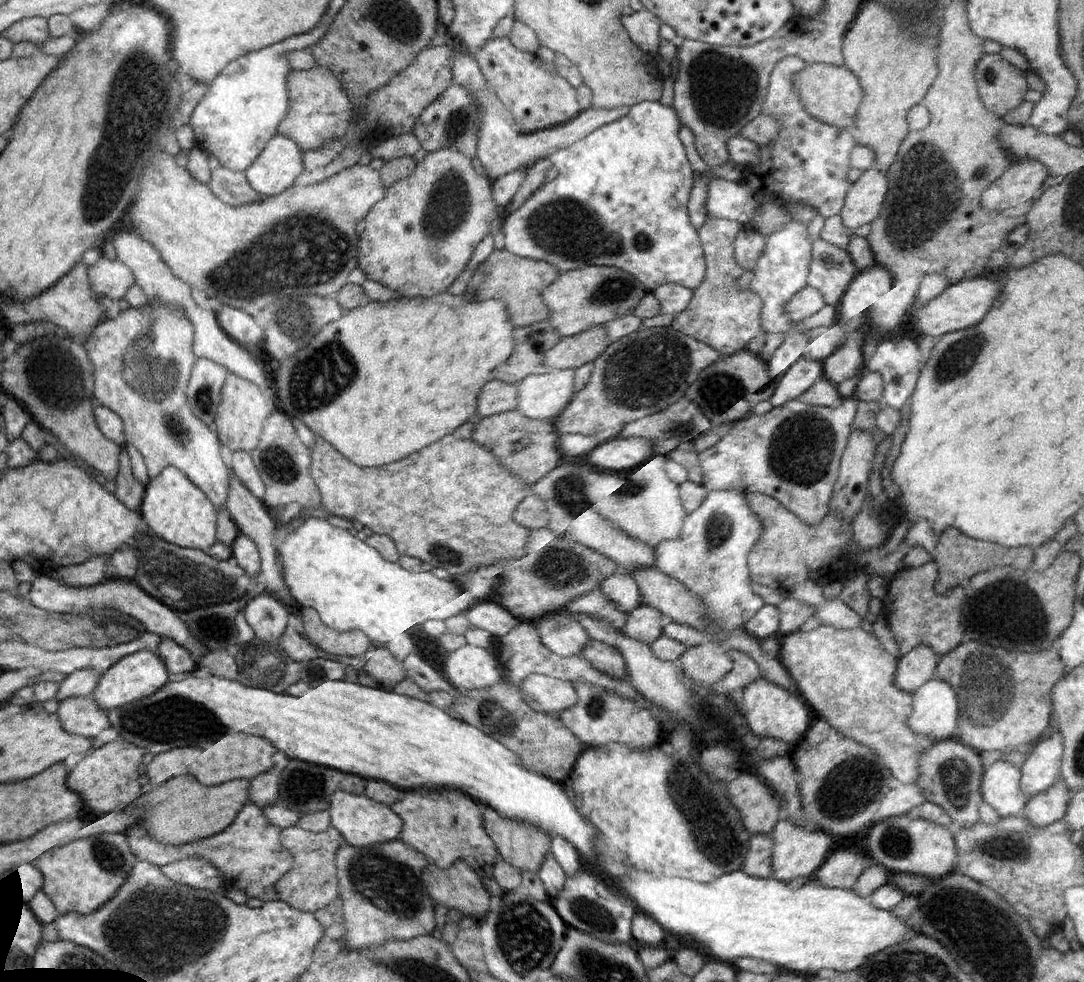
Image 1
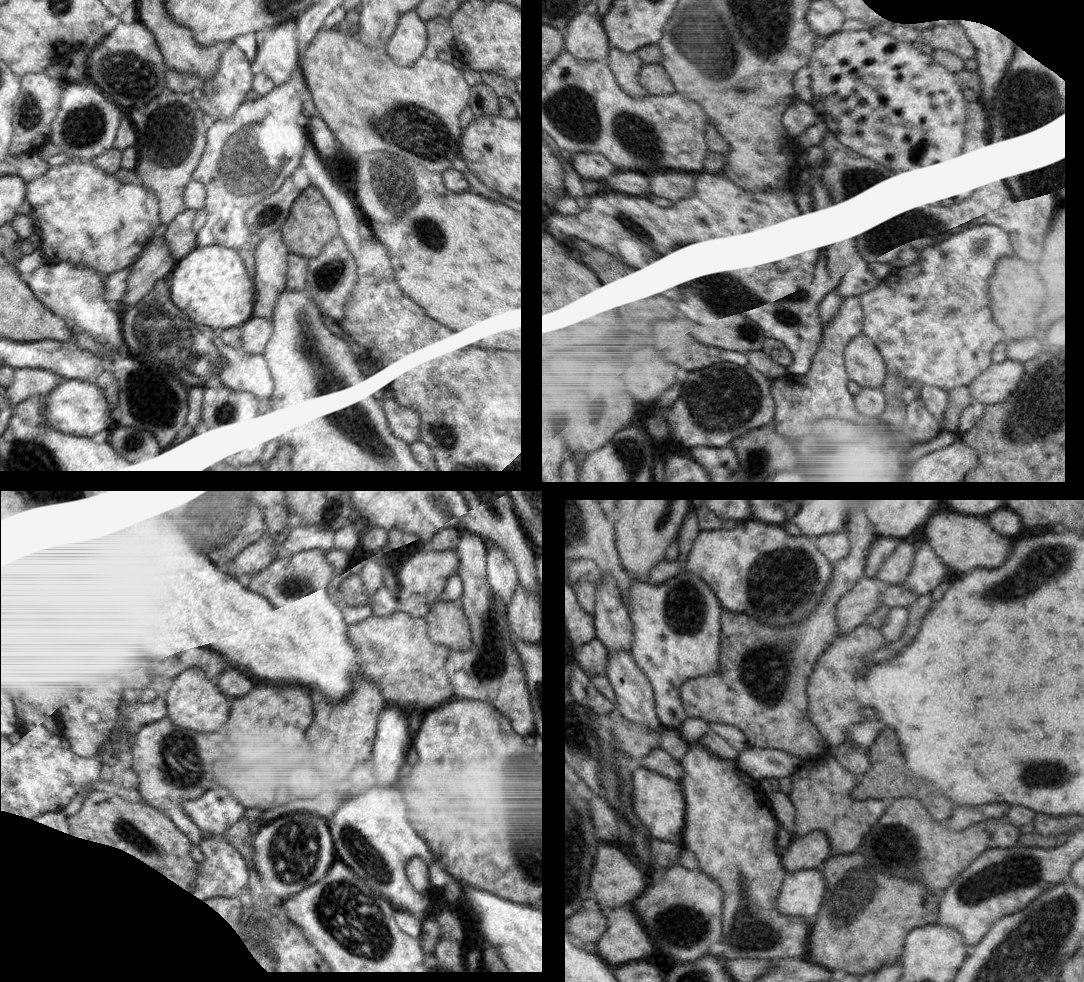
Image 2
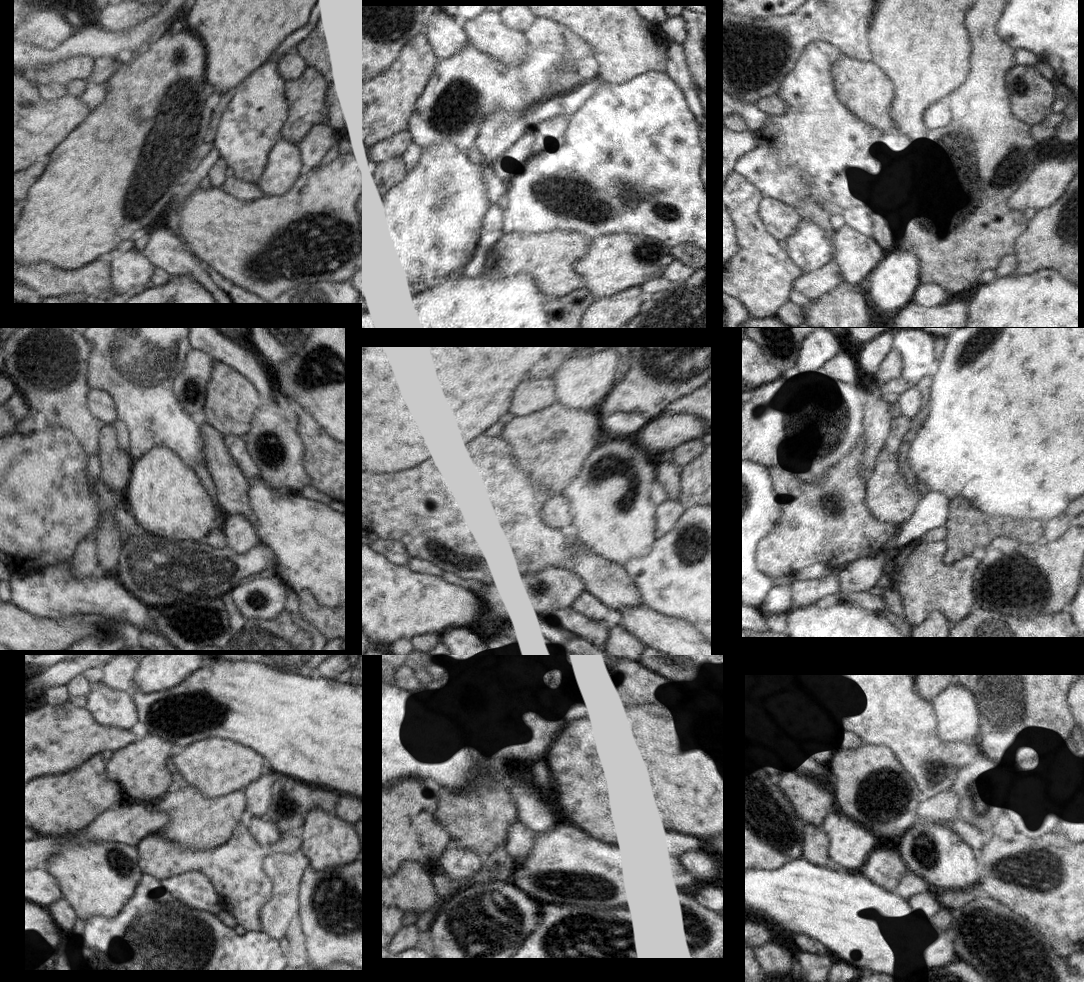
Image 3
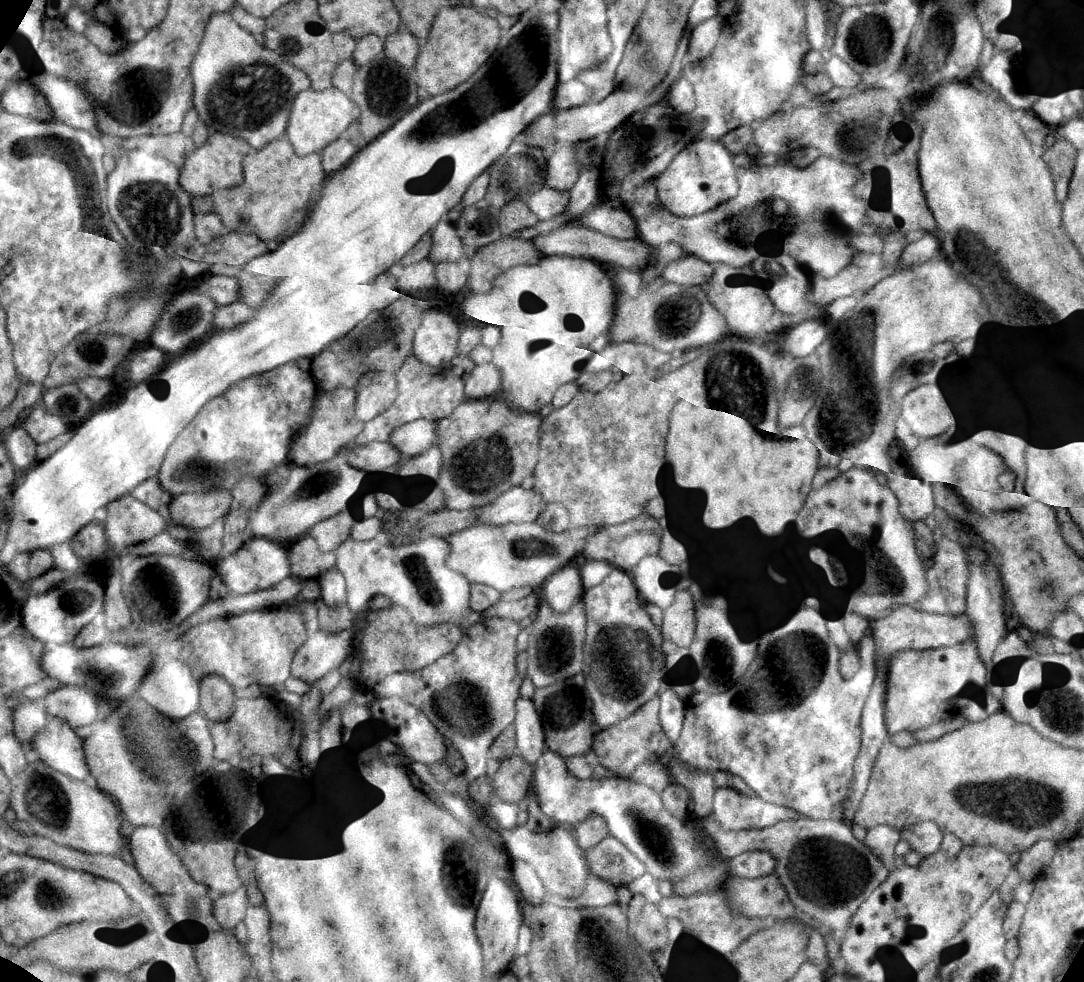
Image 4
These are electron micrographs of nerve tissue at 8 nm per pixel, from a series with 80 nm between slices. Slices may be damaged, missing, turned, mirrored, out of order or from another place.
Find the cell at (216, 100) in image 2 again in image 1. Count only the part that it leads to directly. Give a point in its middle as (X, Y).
(111, 279)

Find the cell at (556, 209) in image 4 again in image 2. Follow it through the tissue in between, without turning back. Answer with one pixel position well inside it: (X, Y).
(234, 415)

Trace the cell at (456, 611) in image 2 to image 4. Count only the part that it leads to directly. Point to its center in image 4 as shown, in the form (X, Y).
(375, 392)

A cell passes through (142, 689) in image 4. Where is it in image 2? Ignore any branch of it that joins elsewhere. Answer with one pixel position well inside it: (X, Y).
(801, 893)

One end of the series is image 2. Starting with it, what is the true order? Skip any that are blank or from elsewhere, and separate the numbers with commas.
2, 3, 1, 4

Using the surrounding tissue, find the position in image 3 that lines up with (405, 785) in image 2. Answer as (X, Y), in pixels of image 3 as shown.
(568, 811)

